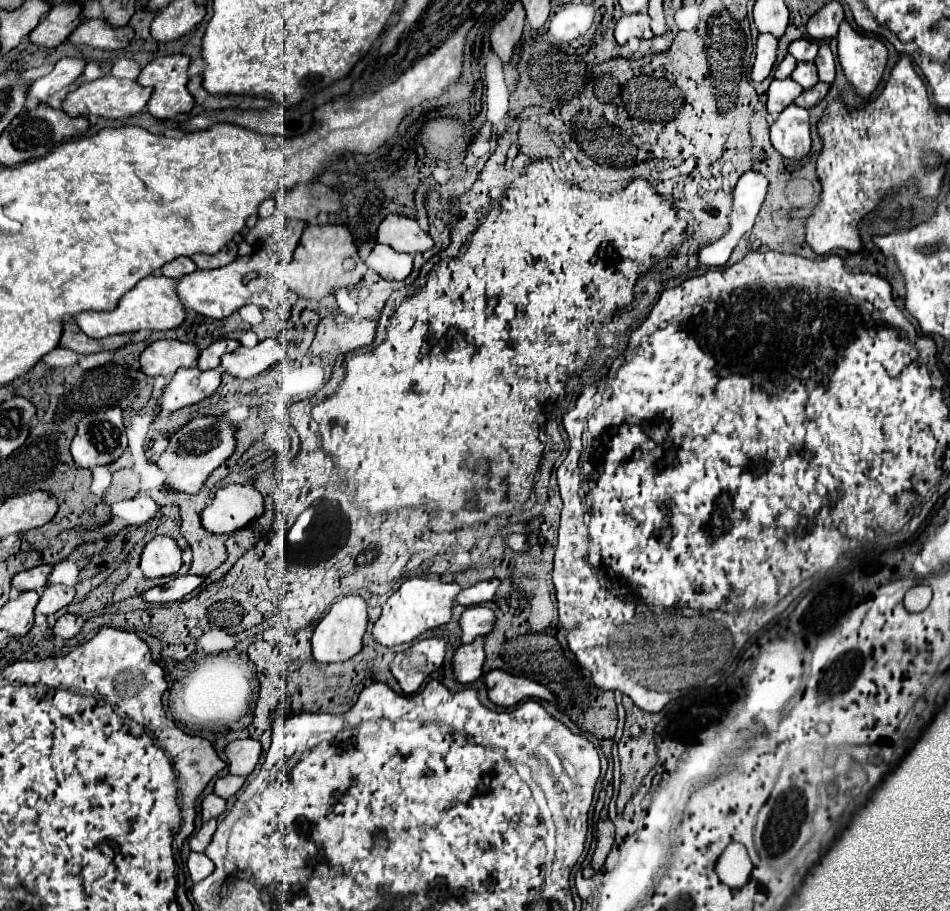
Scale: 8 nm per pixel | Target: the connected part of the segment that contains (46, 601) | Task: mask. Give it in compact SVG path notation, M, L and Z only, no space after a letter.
M49 584L49 586L45 588L45 592L43 592L43 596L41 596L35 612L37 612L37 614L45 614L45 616L55 614L55 612L61 610L63 606L71 604L73 598L75 598L75 588L63 586L63 584L55 584L55 586Z

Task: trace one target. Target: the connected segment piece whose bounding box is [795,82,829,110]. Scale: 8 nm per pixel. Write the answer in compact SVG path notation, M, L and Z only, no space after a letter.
M817 82L813 88L803 90L801 96L795 98L795 104L801 106L801 108L805 108L805 110L811 110L815 104L819 104L819 102L825 98L827 90L829 90L829 84L825 84L825 82Z

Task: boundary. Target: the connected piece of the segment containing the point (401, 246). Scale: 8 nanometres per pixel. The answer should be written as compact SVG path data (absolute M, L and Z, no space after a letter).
M387 214L377 228L377 242L389 244L397 252L417 254L433 248L433 240L421 230L415 218L401 214Z

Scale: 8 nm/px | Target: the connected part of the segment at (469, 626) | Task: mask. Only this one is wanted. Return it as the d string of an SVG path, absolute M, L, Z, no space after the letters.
M473 606L467 608L461 618L459 618L459 628L461 628L461 642L469 644L473 642L477 636L485 636L487 632L491 632L495 624L495 614L485 608L485 606Z

